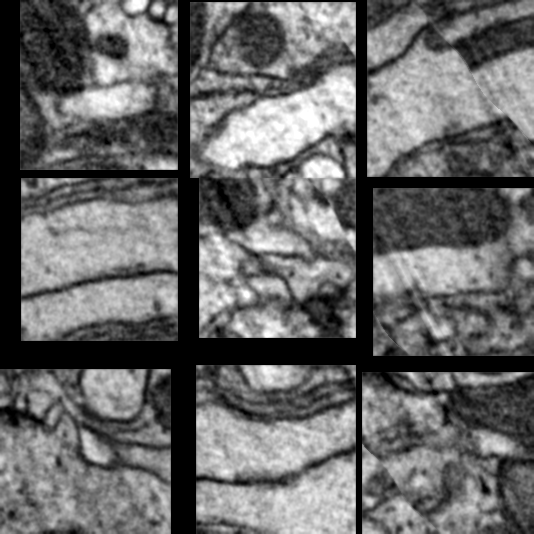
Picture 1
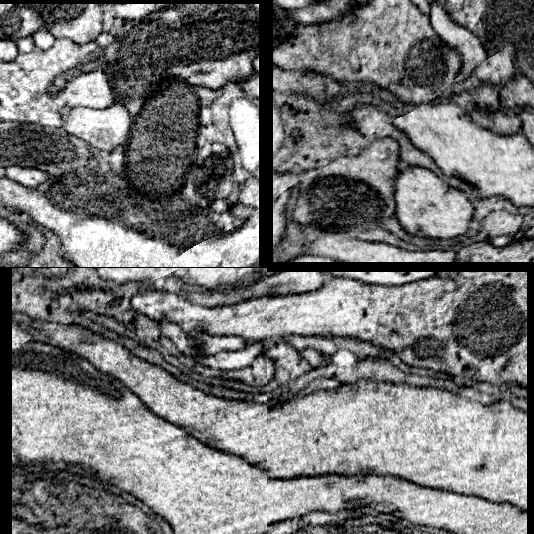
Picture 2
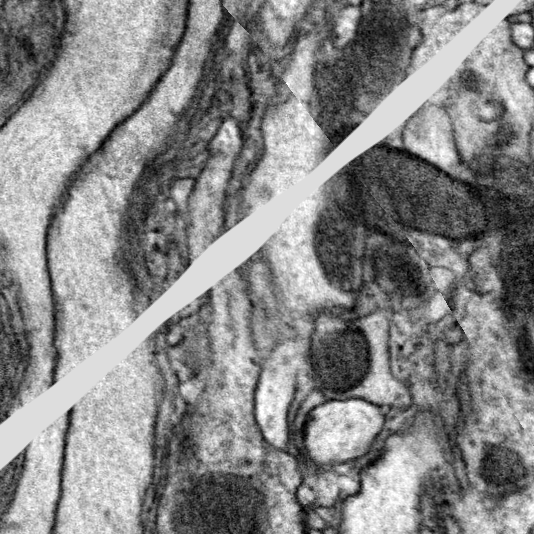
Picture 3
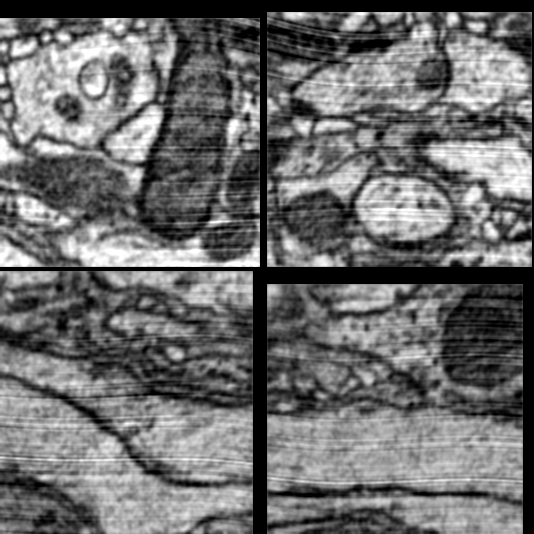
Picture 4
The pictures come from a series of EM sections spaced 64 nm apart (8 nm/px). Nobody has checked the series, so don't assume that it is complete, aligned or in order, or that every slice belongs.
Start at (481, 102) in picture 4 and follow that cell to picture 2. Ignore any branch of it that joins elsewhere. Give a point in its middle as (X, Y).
(500, 64)

